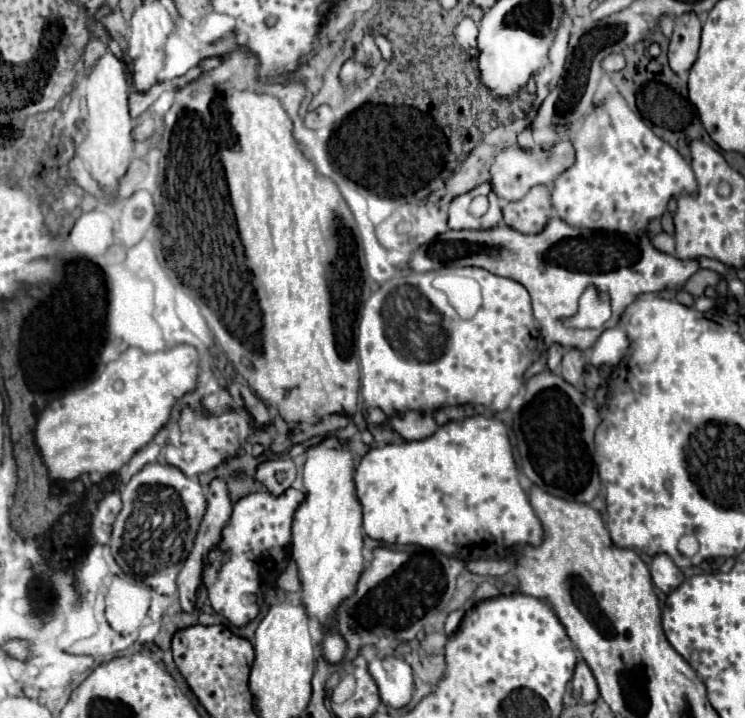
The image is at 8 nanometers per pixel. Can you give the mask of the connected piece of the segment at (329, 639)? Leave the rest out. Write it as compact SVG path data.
M324 634L324 640L322 640L322 654L328 662L336 664L342 660L346 652L346 646L344 646L344 640L338 636L338 634Z

